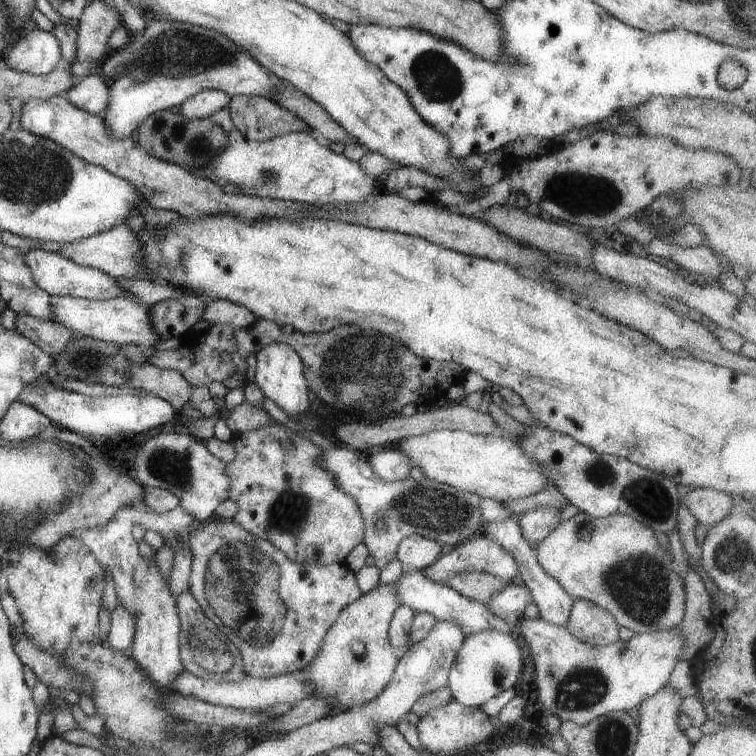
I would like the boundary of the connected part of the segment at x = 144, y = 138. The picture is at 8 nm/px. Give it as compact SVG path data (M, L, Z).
M165 109L150 114L139 125L135 139L149 154L191 170L208 167L215 160L215 155L225 150L230 136L220 124L214 124L209 118L187 120L181 114Z

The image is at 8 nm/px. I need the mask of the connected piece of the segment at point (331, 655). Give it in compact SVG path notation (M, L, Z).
M395 582L391 584L379 584L368 593L364 593L361 598L347 605L341 610L335 624L330 626L324 636L322 643L319 644L319 650L315 653L311 661L304 669L298 671L303 677L303 682L313 685L313 693L308 694L308 698L323 699L329 703L327 716L336 715L341 711L350 710L350 708L367 704L378 696L390 683L392 674L396 671L399 653L391 644L389 638L390 620L394 612L400 607L395 590Z

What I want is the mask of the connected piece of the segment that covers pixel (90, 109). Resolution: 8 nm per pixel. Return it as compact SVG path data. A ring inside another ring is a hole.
M97 73L86 75L78 85L74 85L70 91L64 92L62 96L77 108L94 115L102 116L109 108L109 86Z

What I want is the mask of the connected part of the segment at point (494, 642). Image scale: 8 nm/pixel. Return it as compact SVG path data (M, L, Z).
M487 629L468 635L447 679L452 700L466 707L480 707L493 697L498 697L502 691L516 684L526 654L523 644L517 638L512 638L510 633Z

